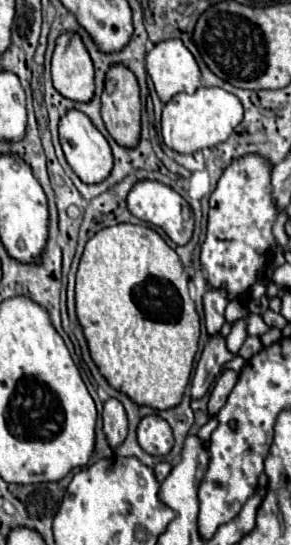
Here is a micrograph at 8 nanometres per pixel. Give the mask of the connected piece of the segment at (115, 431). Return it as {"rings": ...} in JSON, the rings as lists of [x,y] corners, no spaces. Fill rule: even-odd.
{"rings":[[[109,398],[103,406],[103,432],[107,438],[107,444],[115,450],[119,442],[127,436],[127,416],[119,400]]]}

